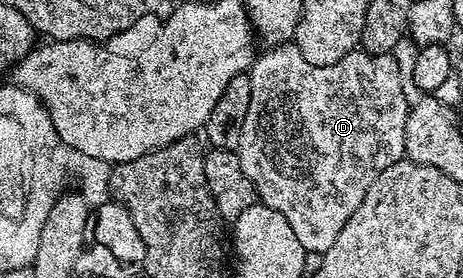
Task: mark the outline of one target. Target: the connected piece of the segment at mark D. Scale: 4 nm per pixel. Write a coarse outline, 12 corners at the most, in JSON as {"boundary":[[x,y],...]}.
{"boundary":[[397,61],[249,71],[237,154],[322,253],[405,157]]}

